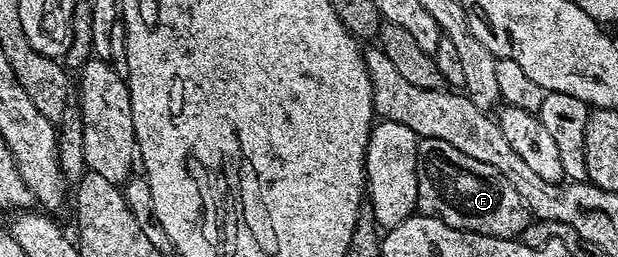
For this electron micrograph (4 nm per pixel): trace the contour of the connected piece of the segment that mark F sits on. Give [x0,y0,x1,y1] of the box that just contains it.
[417,138,533,239]

